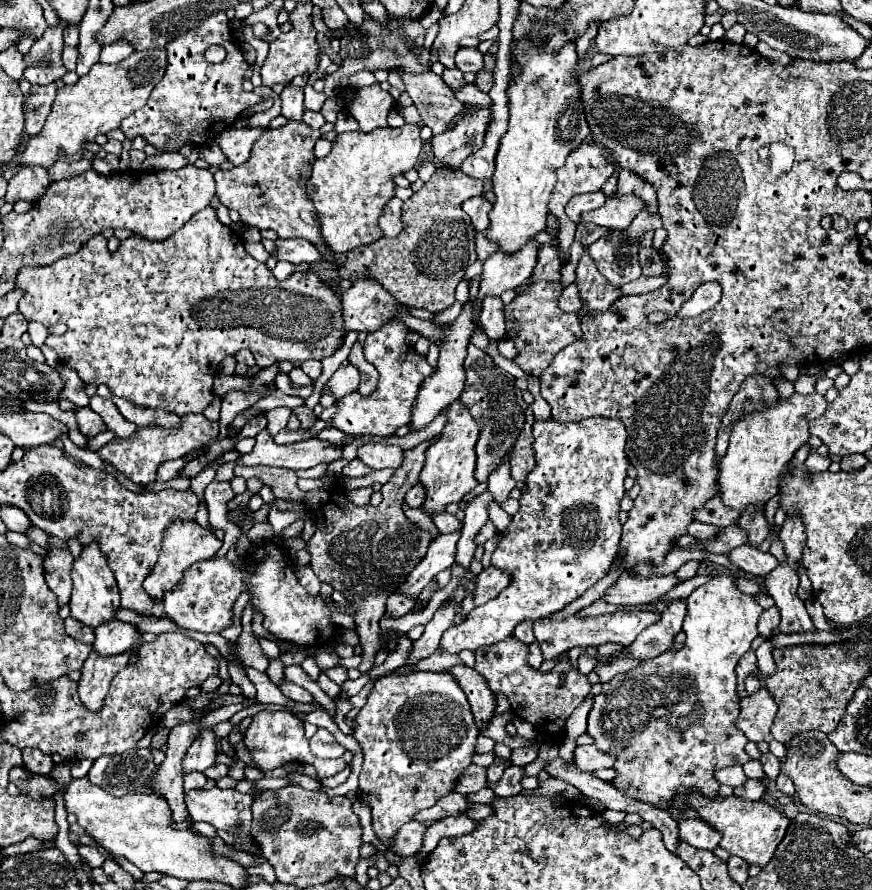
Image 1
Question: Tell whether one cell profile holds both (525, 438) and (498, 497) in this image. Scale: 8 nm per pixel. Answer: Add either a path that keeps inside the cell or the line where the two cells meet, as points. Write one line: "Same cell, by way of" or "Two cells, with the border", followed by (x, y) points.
Two cells, with the border (509, 457), (511, 477), (518, 483)

